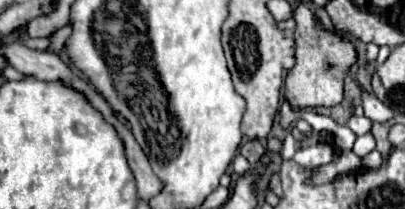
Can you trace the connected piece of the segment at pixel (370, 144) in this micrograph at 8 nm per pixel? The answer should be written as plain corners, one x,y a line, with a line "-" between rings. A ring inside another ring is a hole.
368,132
368,134
364,134
364,136
360,136
358,140
356,140
356,144
354,144
354,152
362,158
362,156
366,156
368,152
372,152
376,148
376,140
374,140
374,136

